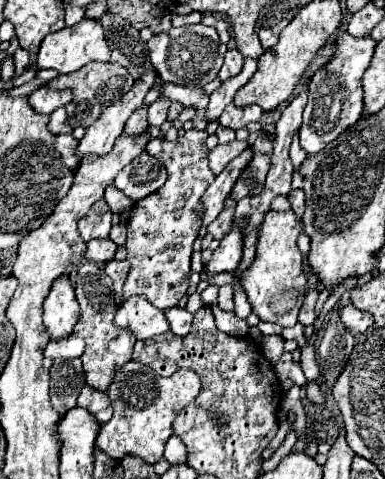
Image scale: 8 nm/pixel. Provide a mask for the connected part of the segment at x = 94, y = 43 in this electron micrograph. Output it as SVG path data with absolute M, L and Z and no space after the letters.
M84 18L70 28L62 28L58 32L48 34L42 40L42 46L40 46L40 52L38 52L38 58L36 58L36 66L38 68L52 68L60 74L70 74L74 70L80 70L82 66L86 66L92 60L106 62L108 58L110 58L110 48L104 40L104 30L102 30L100 22Z

